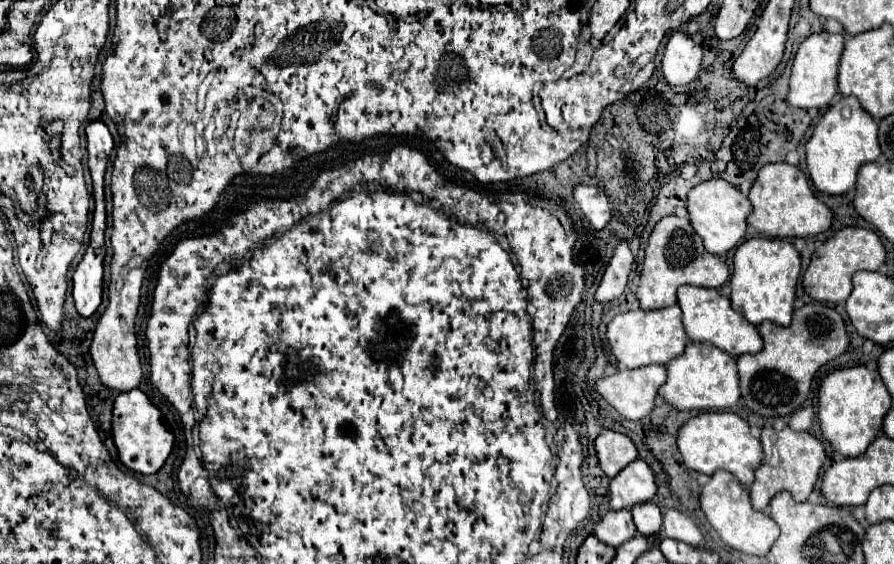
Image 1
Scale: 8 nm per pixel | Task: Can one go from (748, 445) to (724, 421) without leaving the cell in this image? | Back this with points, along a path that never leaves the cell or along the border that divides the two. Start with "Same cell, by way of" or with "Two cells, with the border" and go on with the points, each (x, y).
Same cell, by way of (720, 430)

